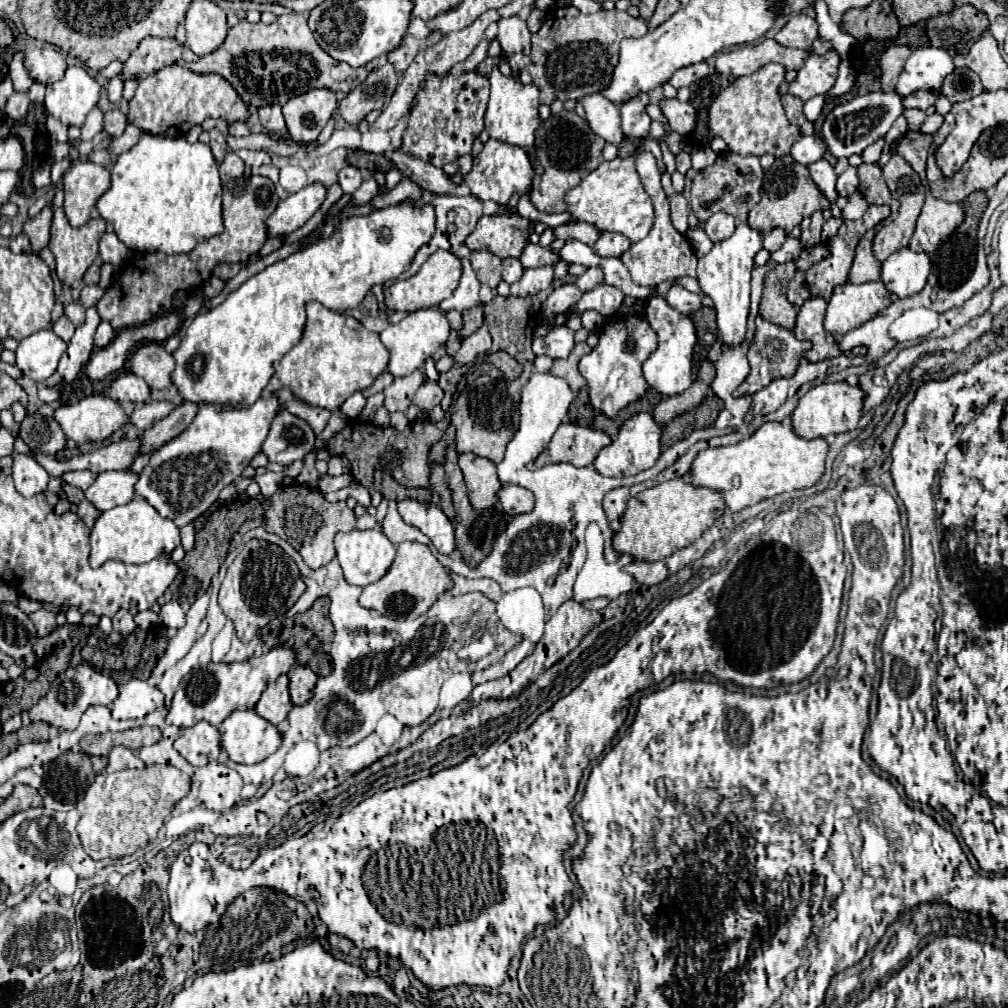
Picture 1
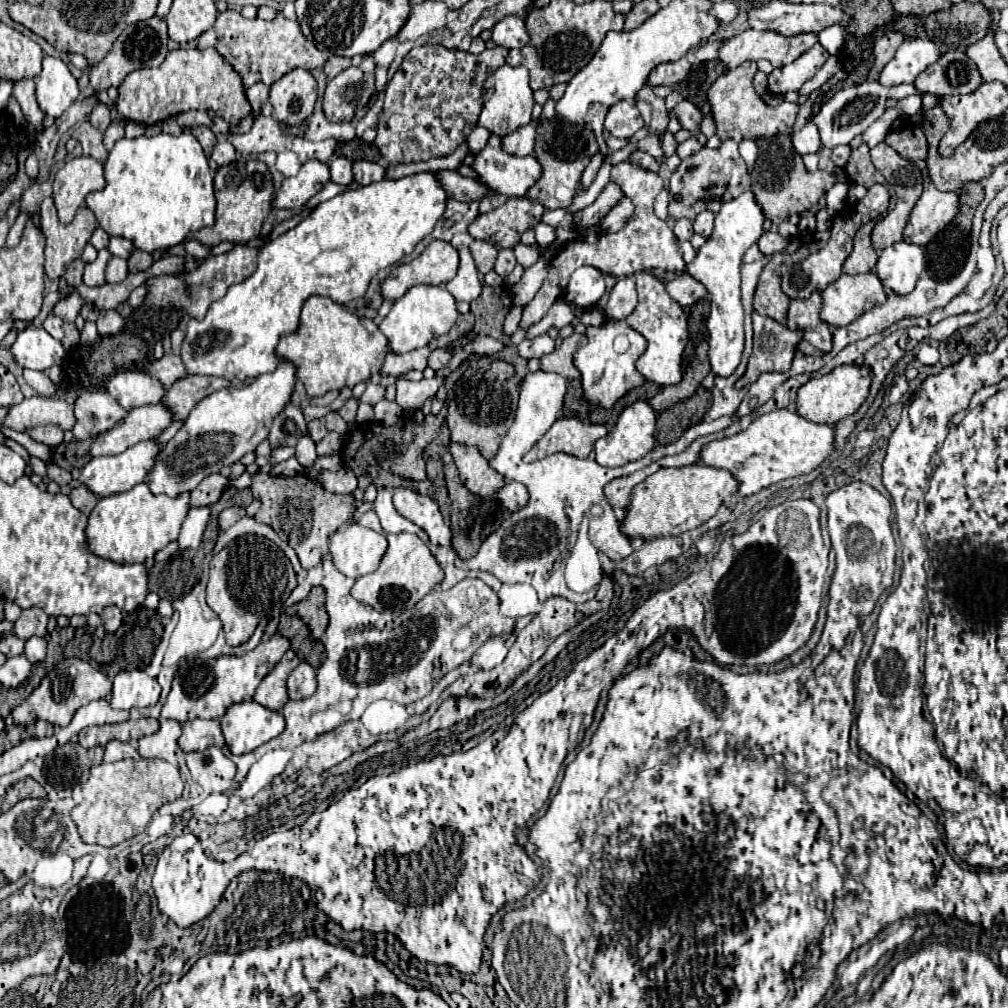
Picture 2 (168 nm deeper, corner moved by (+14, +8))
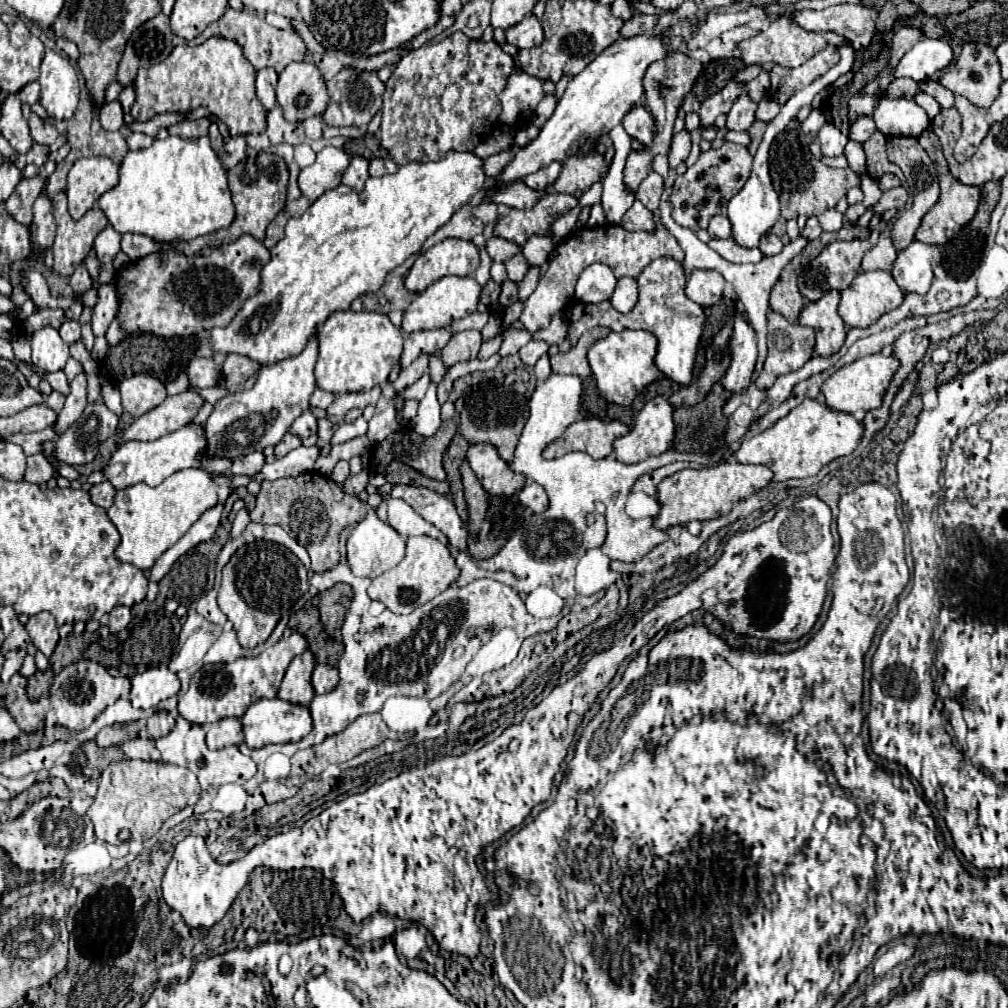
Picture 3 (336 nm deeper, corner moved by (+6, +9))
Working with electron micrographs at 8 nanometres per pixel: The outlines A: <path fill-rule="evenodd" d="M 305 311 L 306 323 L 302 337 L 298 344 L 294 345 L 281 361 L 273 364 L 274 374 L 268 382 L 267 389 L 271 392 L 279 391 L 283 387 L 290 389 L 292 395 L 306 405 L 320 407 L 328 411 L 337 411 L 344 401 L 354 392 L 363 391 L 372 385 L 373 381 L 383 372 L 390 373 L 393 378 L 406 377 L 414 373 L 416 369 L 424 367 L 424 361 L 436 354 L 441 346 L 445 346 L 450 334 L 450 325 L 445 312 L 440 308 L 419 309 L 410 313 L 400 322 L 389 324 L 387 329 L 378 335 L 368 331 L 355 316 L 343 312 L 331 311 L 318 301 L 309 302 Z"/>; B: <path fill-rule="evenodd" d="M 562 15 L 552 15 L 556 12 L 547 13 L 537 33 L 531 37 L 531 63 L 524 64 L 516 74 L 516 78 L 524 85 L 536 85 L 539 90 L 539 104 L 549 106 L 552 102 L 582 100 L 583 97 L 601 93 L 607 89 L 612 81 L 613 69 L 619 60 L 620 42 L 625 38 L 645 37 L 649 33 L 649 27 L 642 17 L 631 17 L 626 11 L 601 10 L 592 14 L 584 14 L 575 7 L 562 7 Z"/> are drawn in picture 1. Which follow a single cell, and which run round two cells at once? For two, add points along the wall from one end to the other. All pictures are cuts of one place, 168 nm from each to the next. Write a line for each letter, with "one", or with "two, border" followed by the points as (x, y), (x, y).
A: two, border (379, 335), (379, 340), (389, 355), (385, 371)
B: one

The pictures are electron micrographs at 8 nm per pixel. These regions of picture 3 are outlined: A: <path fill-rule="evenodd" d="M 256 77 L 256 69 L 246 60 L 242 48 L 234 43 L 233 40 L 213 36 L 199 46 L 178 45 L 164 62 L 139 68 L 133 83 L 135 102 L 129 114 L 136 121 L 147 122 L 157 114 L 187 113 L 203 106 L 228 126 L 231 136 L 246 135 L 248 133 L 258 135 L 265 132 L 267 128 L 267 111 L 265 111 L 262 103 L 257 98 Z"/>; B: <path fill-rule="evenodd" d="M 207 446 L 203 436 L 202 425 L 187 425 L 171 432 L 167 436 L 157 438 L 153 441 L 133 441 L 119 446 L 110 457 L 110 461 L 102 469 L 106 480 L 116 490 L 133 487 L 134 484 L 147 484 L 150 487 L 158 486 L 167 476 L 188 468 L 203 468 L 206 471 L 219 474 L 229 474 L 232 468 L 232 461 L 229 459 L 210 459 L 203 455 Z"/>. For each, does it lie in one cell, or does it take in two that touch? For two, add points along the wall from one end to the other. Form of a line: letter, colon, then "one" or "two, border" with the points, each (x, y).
A: one
B: one

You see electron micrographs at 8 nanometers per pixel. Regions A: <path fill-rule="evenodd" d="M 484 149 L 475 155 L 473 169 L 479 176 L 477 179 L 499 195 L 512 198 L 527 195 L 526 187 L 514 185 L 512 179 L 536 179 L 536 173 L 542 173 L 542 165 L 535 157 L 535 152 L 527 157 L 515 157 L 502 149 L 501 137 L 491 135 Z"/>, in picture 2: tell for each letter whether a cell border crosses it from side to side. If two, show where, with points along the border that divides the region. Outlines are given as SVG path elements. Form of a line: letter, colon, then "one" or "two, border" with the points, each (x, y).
A: one

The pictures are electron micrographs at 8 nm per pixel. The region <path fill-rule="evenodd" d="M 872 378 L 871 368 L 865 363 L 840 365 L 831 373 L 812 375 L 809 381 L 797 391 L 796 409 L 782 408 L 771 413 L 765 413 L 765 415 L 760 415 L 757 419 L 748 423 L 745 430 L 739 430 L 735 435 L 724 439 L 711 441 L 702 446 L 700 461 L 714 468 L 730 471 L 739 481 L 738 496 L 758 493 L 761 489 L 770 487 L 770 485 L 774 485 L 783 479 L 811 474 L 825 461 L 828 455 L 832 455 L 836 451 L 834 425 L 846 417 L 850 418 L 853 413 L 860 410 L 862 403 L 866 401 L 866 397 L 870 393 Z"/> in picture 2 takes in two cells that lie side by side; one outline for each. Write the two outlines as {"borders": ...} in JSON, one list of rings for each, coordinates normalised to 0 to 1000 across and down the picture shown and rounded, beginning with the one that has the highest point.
{"borders":[[[[858,360],[833,362],[824,370],[806,372],[803,378],[791,388],[790,407],[801,418],[827,423],[853,407],[863,390],[865,375],[864,365]]],[[[783,405],[752,413],[739,427],[696,442],[694,457],[711,465],[721,465],[732,475],[732,492],[752,489],[777,475],[800,472],[829,447],[827,423],[801,418]]]]}

